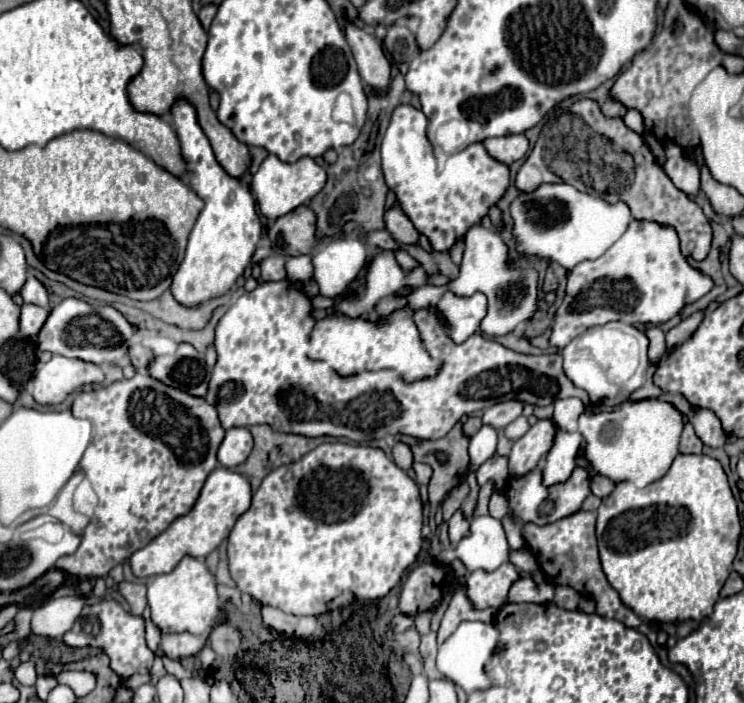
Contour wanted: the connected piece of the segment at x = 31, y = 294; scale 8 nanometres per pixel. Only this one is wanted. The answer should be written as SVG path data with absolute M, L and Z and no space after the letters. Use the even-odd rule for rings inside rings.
M27 277L27 283L23 285L23 291L19 291L19 295L21 295L23 303L33 303L33 305L39 305L39 307L49 307L47 289L35 277Z

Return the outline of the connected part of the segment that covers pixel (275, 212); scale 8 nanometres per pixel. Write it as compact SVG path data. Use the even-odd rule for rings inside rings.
M267 155L267 159L259 165L257 173L253 173L251 189L257 197L261 215L265 215L269 221L275 221L275 219L287 215L289 211L297 209L299 205L309 203L323 189L325 181L327 181L325 169L311 157L303 157L303 159L295 161L293 165L289 165L289 163L283 163L281 159L277 159L275 155Z

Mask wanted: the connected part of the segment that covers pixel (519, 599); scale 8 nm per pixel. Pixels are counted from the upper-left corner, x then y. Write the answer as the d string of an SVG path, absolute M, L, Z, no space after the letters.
M521 577L509 591L507 603L551 603L553 601L553 585L535 583L531 577Z

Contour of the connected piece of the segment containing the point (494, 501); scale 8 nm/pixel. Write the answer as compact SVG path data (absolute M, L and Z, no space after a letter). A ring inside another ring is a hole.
M495 491L493 497L491 497L491 503L489 503L489 515L495 517L495 519L503 519L507 513L509 513L509 507L507 507L505 495Z

